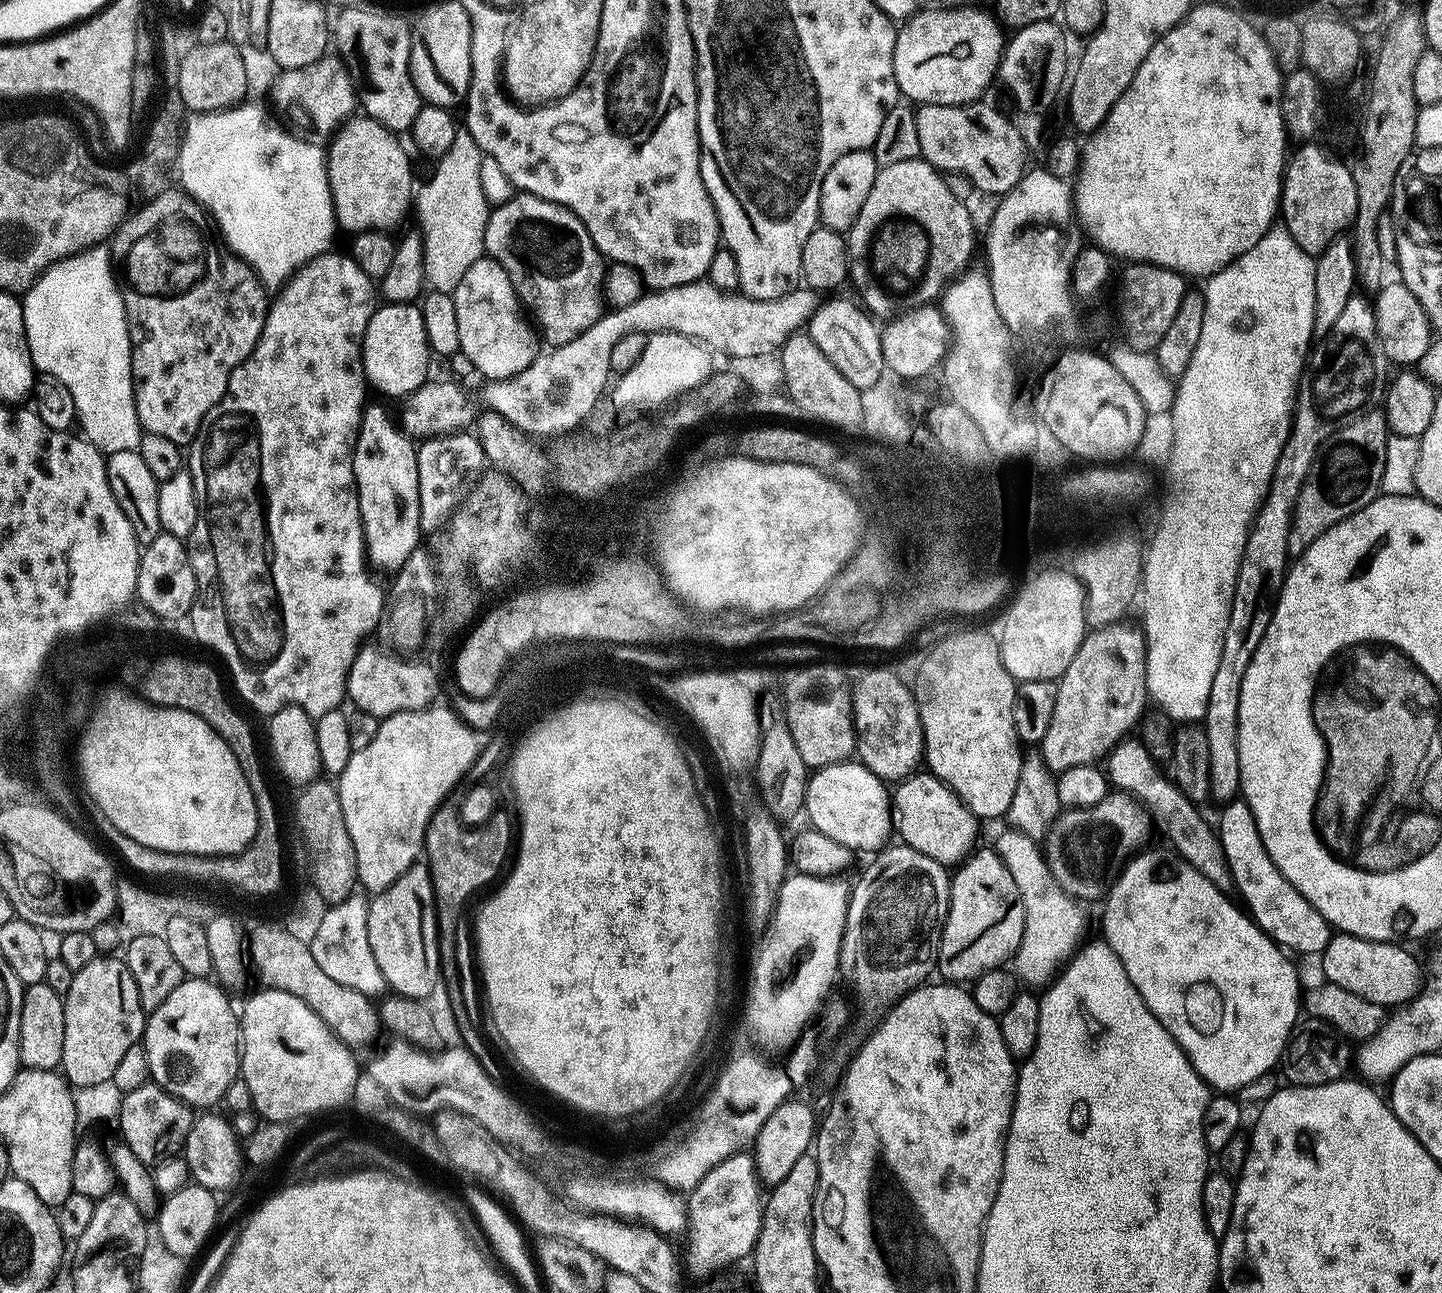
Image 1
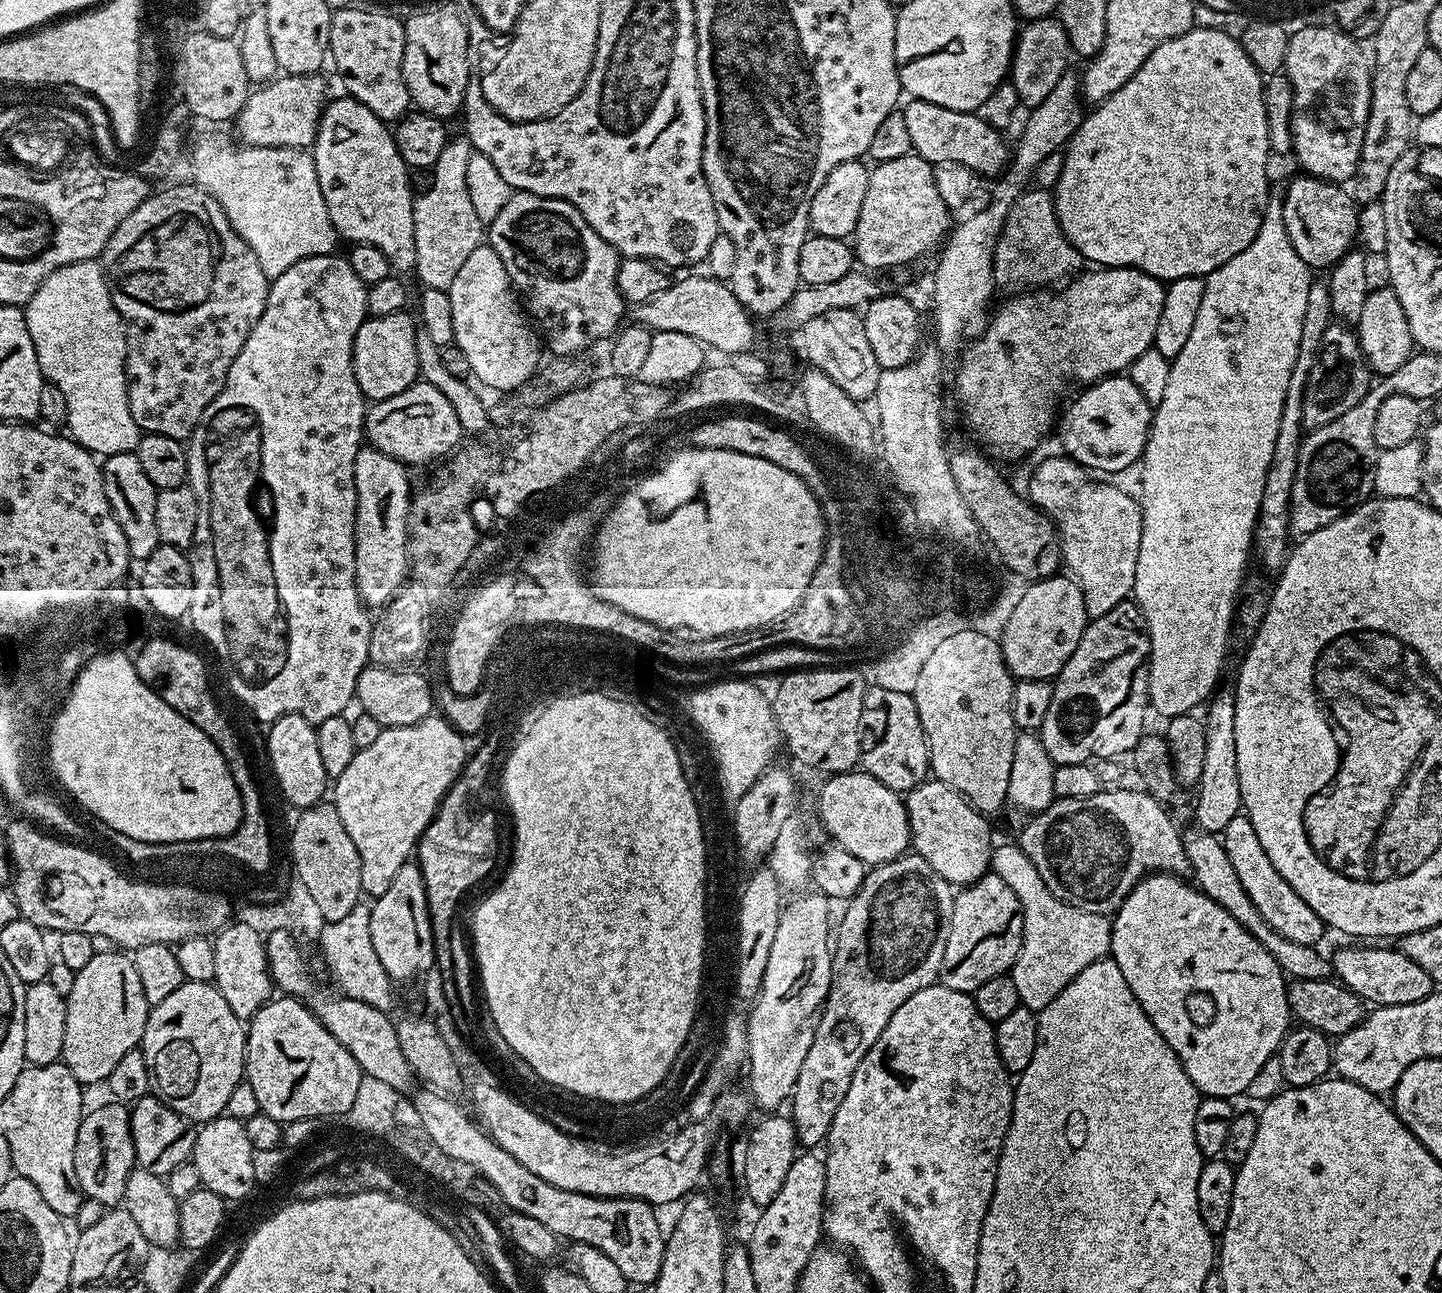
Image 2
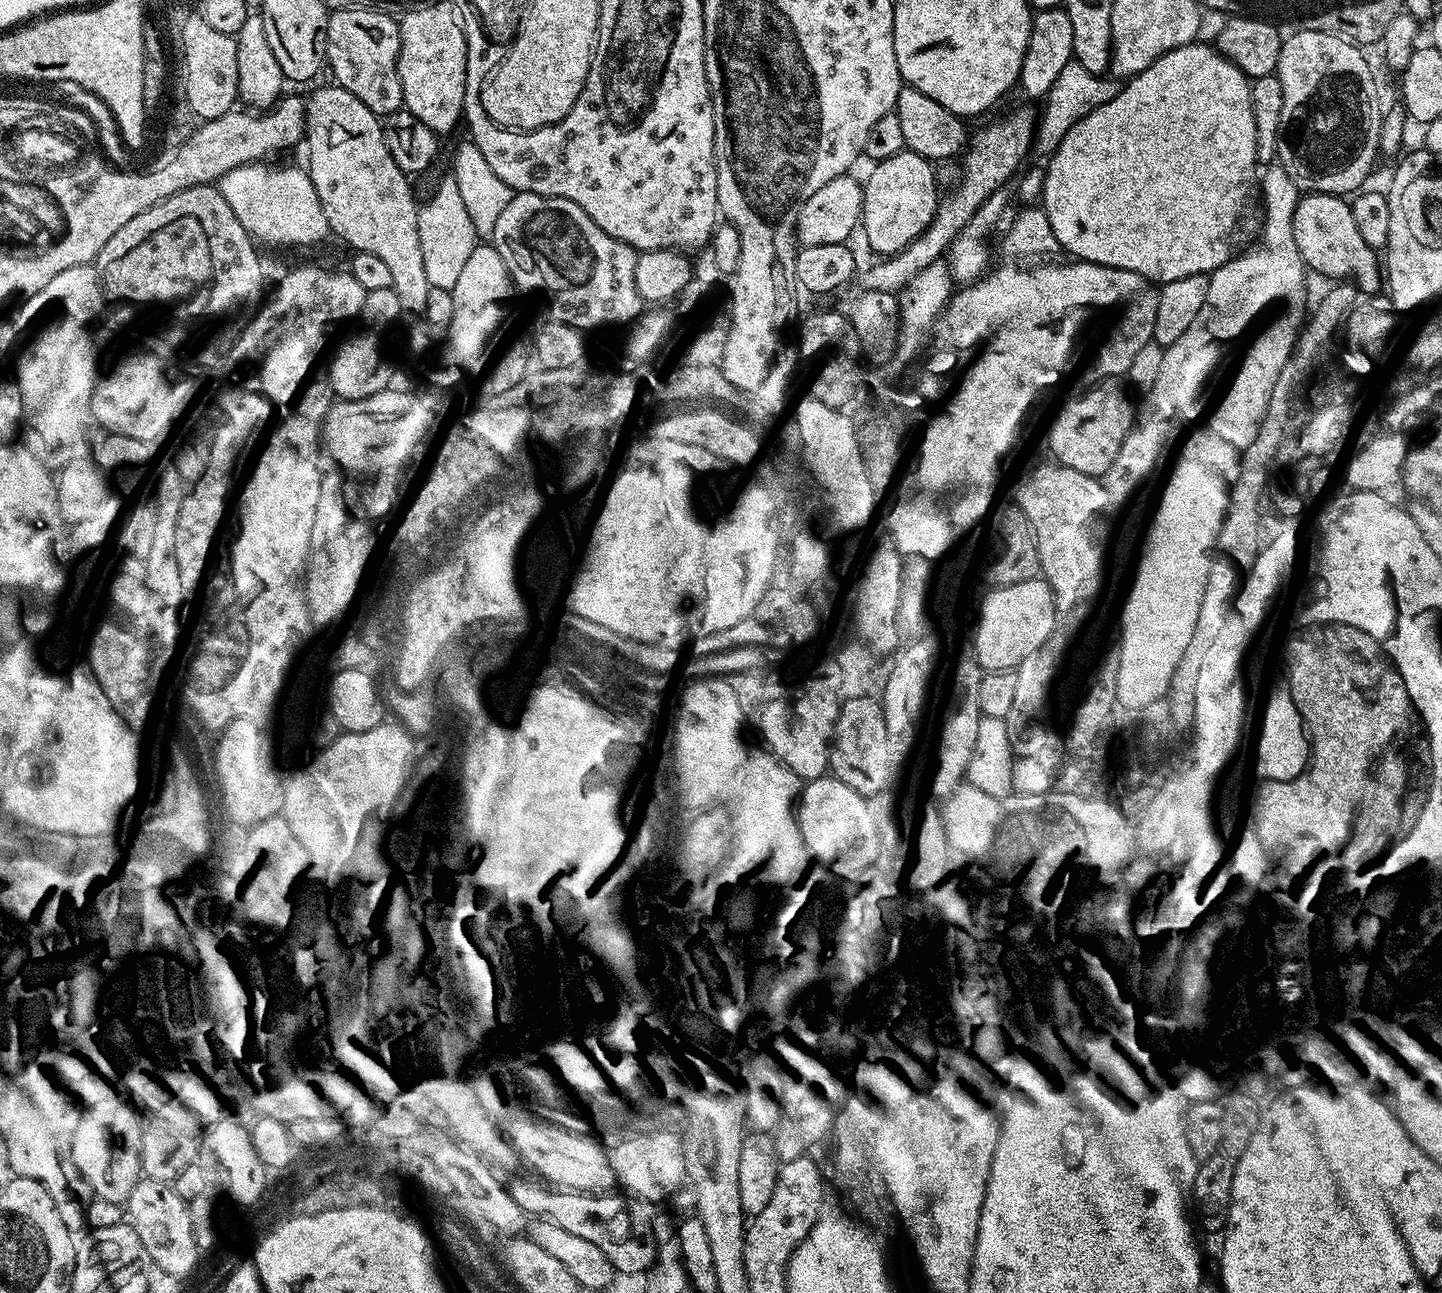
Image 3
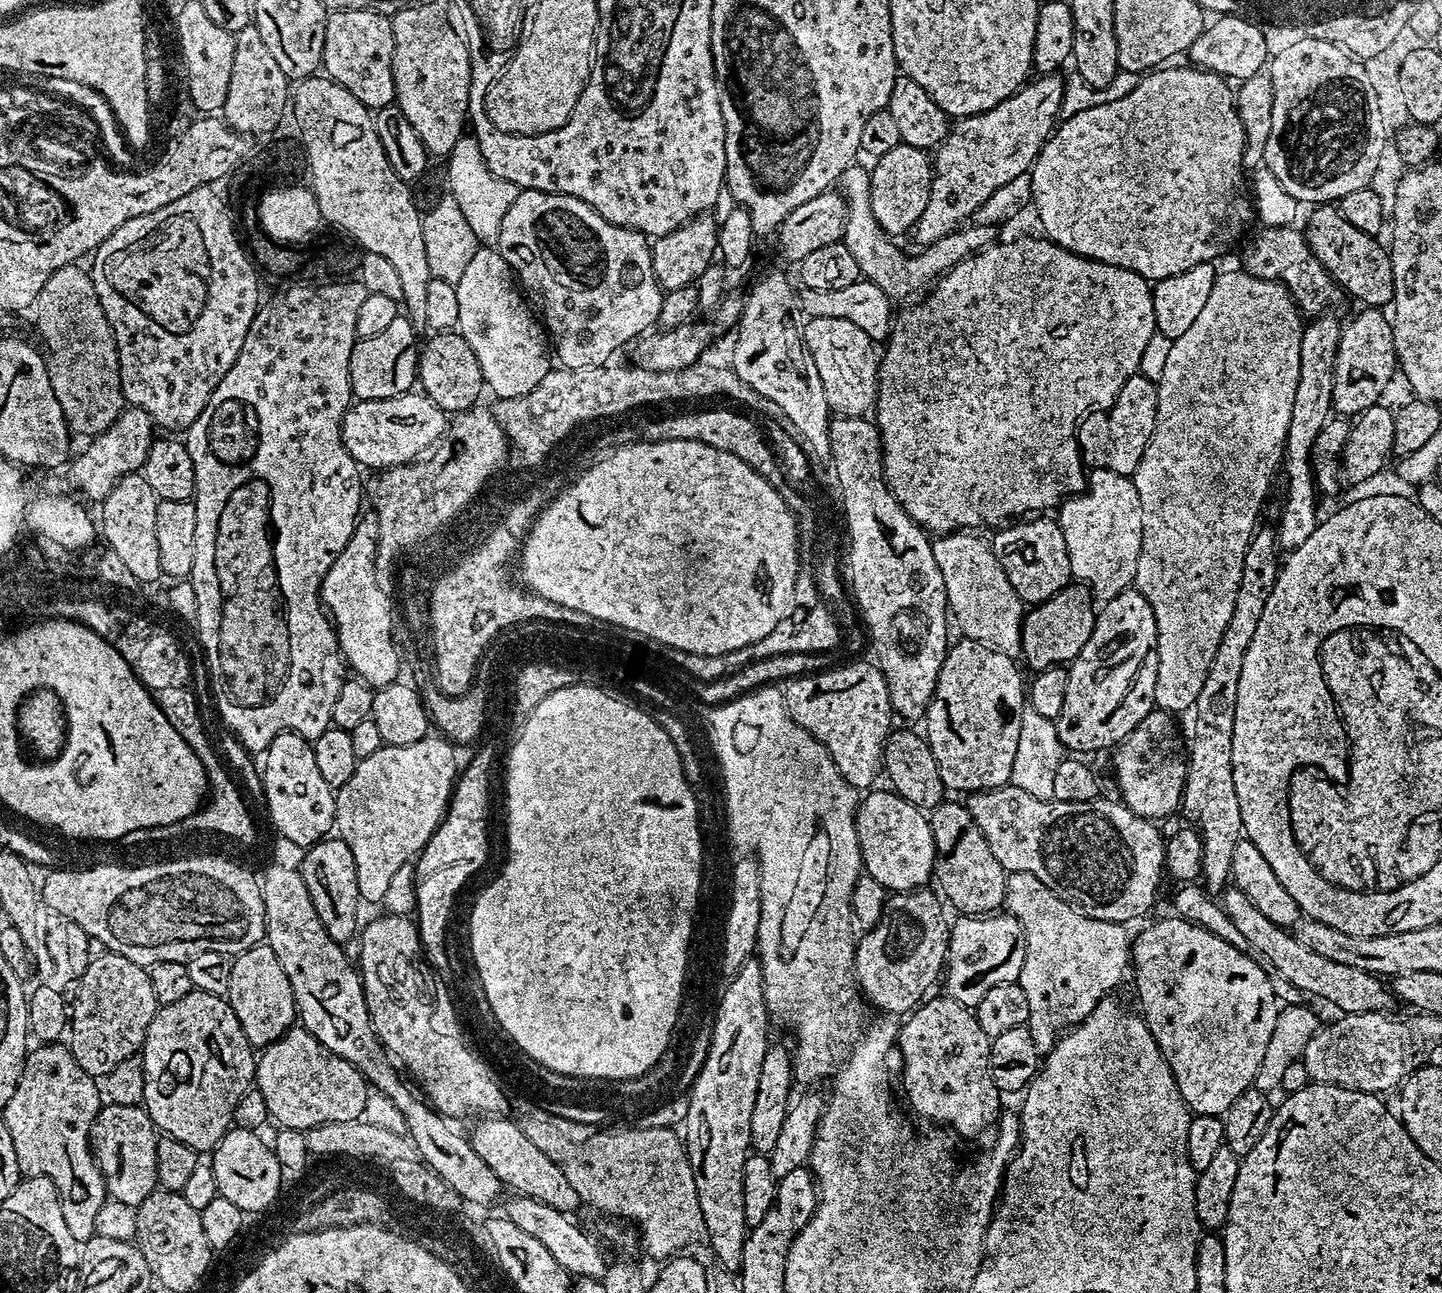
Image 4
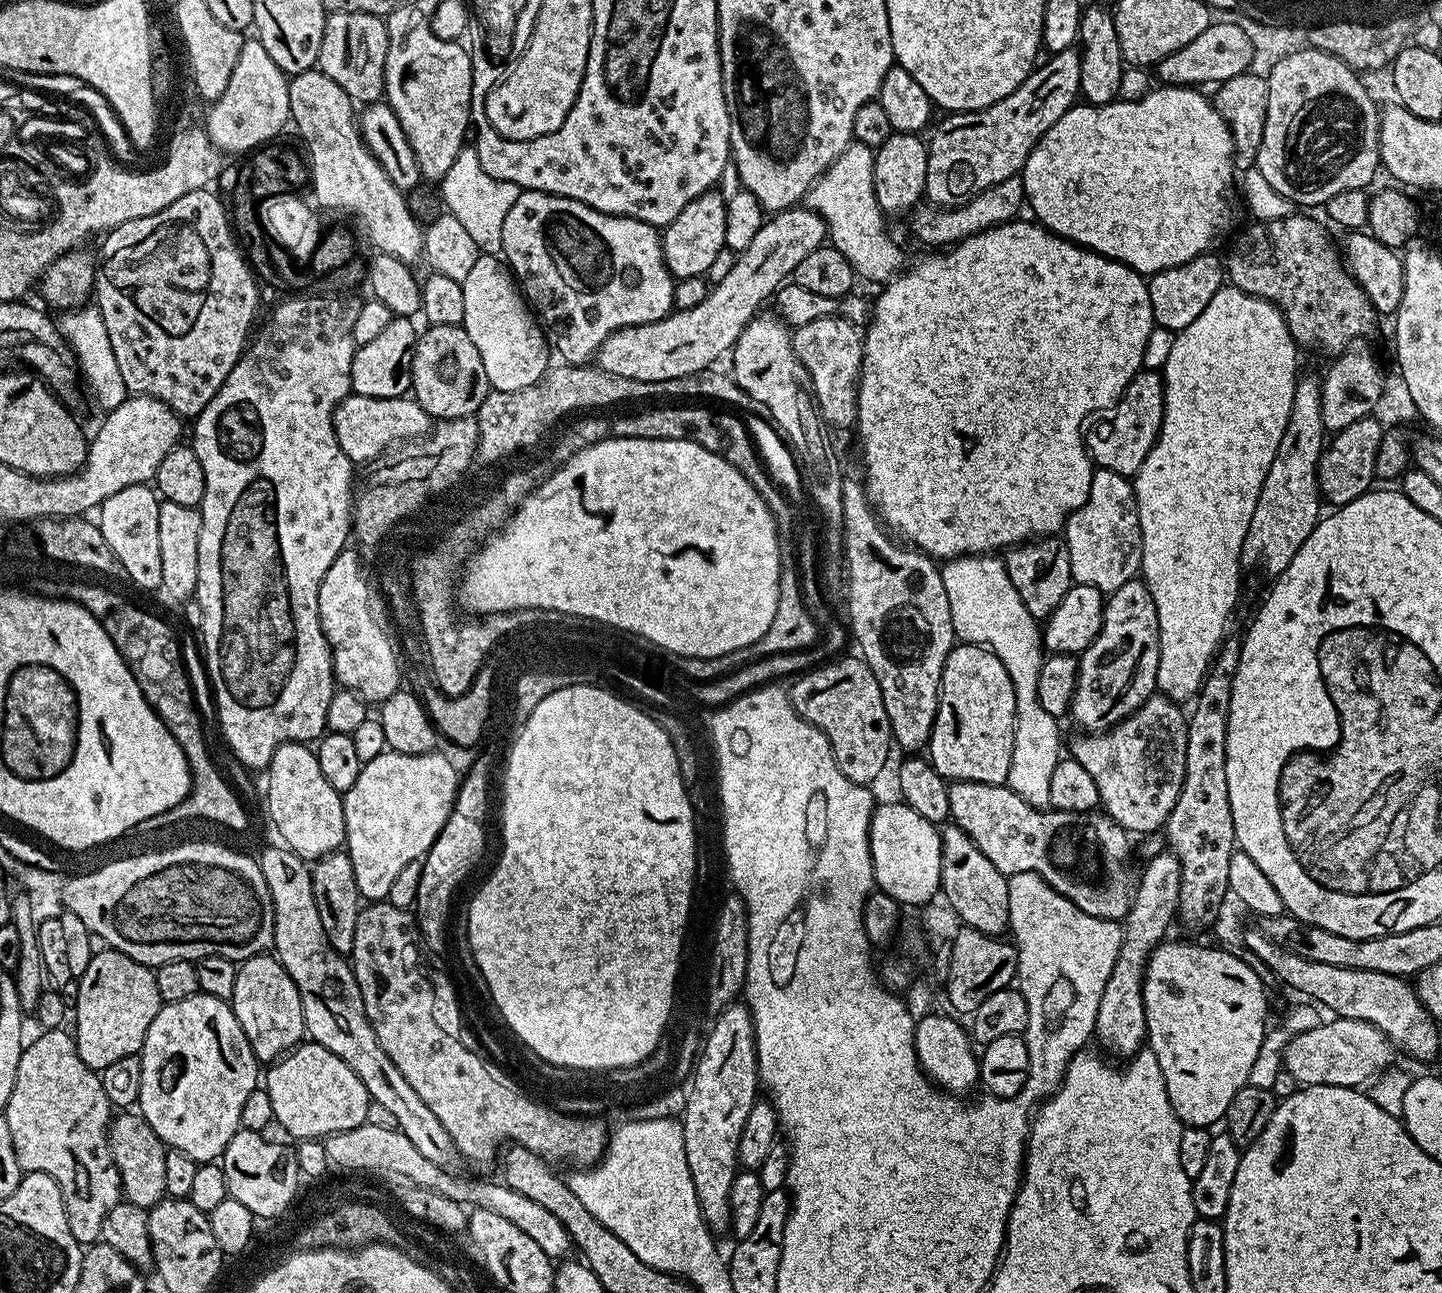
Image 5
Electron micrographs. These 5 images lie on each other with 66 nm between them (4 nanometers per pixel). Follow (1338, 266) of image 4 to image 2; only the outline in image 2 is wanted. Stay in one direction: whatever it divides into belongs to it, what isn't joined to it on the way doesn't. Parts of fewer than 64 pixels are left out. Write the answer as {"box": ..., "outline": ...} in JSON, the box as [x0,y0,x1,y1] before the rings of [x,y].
{"box":[1283,174,1358,269],"outline":[[[1300,174],[1297,180],[1289,182],[1288,193],[1283,193],[1284,221],[1286,222],[1286,234],[1290,238],[1290,246],[1294,246],[1298,258],[1302,258],[1302,262],[1309,269],[1331,269],[1332,265],[1337,264],[1353,247],[1352,239],[1357,239],[1358,204],[1353,193],[1349,189],[1347,192],[1344,188],[1347,187],[1330,180],[1319,180],[1317,176]]]}

